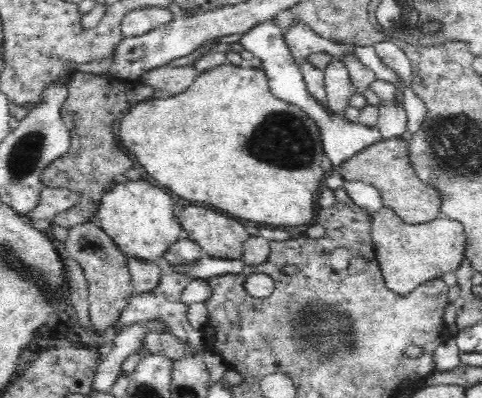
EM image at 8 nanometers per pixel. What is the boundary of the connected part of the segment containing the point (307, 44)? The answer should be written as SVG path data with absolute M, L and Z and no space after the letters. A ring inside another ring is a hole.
M295 20L287 30L284 30L284 39L299 65L309 55L319 54L319 52L325 52L334 59L342 59L343 56L354 54L357 47L353 43L343 44L327 40L327 38L319 36L307 24Z

